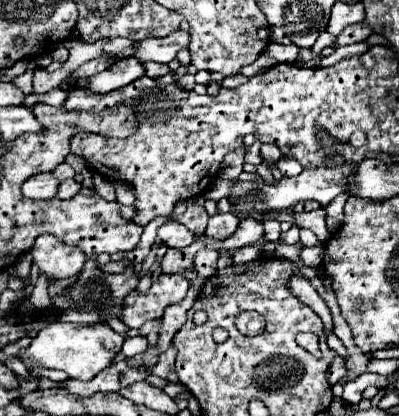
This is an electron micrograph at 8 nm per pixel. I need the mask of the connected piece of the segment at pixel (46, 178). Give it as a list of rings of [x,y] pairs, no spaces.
[[[39,174],[39,176],[31,176],[25,184],[23,184],[23,194],[27,198],[53,198],[59,190],[59,180],[53,174]]]

